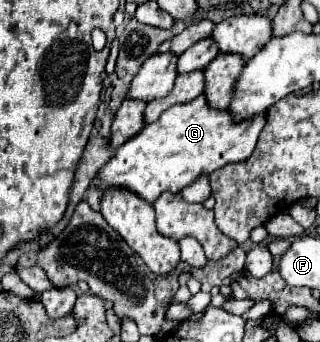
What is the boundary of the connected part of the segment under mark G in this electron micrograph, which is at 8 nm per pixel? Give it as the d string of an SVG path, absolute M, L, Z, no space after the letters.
M204 96L188 104L172 106L156 122L146 124L134 138L126 140L96 172L92 184L100 194L112 188L124 188L154 204L162 192L176 194L204 172L210 174L230 162L246 160L254 152L264 122L266 114L260 114L236 124L226 110L212 110Z

